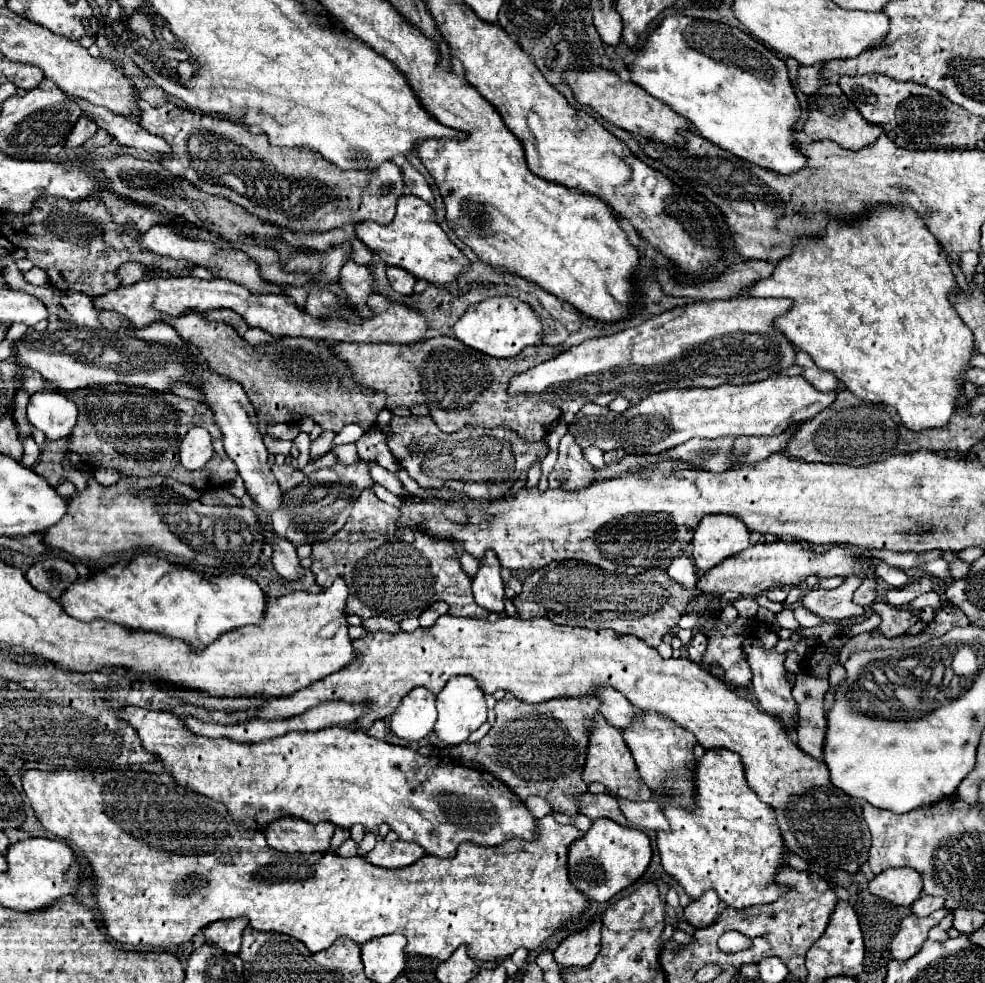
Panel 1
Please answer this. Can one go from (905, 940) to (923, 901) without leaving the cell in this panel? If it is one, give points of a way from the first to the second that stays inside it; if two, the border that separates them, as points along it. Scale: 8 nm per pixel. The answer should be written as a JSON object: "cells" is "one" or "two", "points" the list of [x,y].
{"cells":"two","points":[[912,914],[920,917],[925,917],[934,913],[934,911],[943,908]]}

